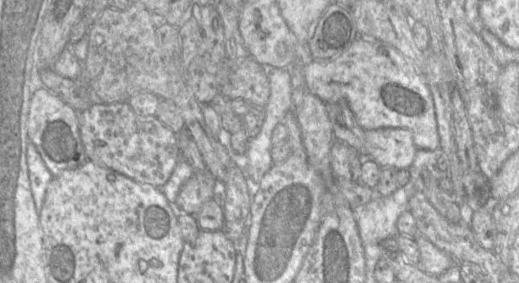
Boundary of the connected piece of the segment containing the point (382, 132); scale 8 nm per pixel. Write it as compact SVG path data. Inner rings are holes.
M403 128L365 130L365 151L381 168L408 169L417 152L411 131Z

